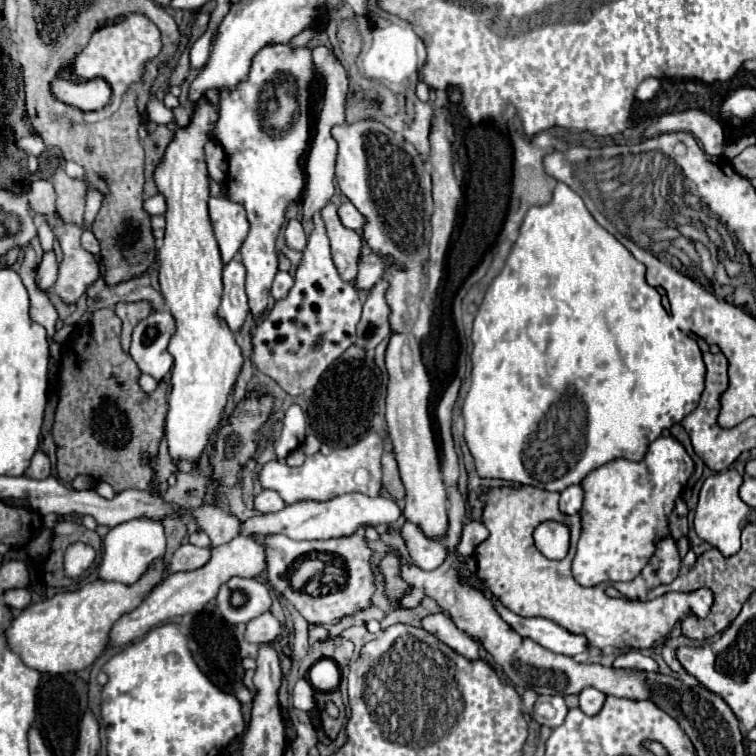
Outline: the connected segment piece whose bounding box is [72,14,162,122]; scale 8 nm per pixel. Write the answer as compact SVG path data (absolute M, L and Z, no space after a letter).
M130 14L114 24L106 24L98 28L86 48L74 58L72 72L82 80L92 80L96 76L102 76L112 86L112 98L110 104L106 104L98 112L84 112L84 122L98 122L108 116L112 116L120 108L120 100L126 94L128 86L134 82L140 82L146 72L146 62L156 58L160 54L160 30L158 26L148 20L144 14Z

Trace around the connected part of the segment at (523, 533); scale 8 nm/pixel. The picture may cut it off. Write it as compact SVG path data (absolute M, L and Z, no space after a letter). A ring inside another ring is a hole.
M502 486L492 488L480 496L484 502L482 524L488 528L490 536L476 546L474 558L478 562L478 576L490 588L490 592L500 598L500 602L518 616L540 616L556 622L572 634L586 636L590 648L604 650L606 646L630 646L634 650L650 648L652 644L664 640L676 626L678 620L694 614L696 618L706 618L712 606L710 588L698 588L692 592L668 592L656 600L628 600L606 596L606 585L580 586L572 572L572 556L576 554L578 540L582 534L582 516L562 514L558 508L558 492L546 492L534 486ZM550 516L564 516L570 524L570 552L564 560L548 560L542 556L532 540L534 524L548 520Z

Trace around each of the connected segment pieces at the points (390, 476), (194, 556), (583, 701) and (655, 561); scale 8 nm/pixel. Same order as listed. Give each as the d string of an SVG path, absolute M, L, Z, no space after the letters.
M392 452L382 456L382 484L384 484L384 488L390 492L390 496L394 500L404 498L404 486L402 486L398 466L396 466L396 460L394 460Z
M182 544L170 562L170 572L184 572L184 570L196 570L204 566L210 560L210 548L200 548L194 544Z
M584 688L578 694L578 698L580 698L580 710L584 714L588 714L588 716L598 714L602 704L604 704L604 700L606 700L606 696L600 690L596 690L596 688Z
M666 536L656 543L656 550L646 566L652 570L660 568L660 584L670 584L680 572L680 564L678 542L672 536Z

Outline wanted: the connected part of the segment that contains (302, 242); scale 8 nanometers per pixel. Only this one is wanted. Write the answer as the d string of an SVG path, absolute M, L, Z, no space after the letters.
M296 218L290 220L288 226L286 226L286 230L284 230L284 236L286 236L288 248L300 250L300 252L306 248L306 232L304 232L300 220L296 220Z

